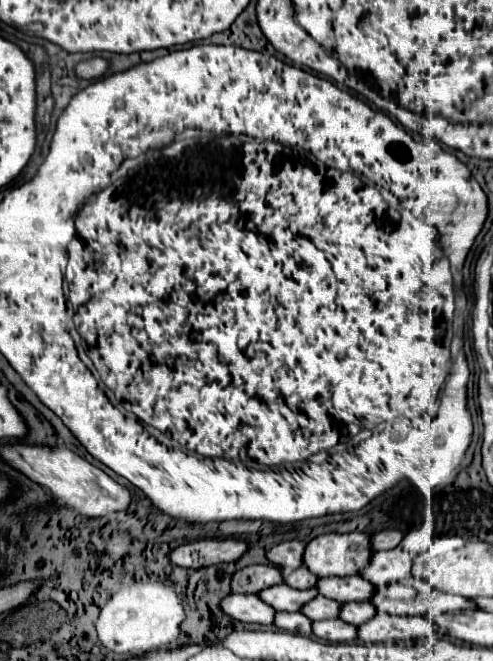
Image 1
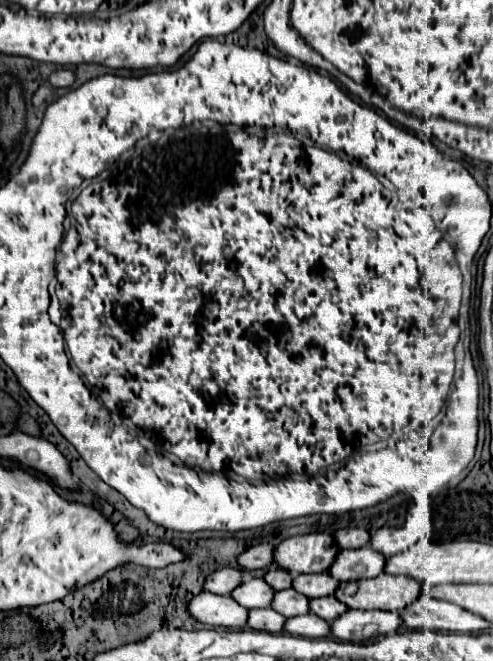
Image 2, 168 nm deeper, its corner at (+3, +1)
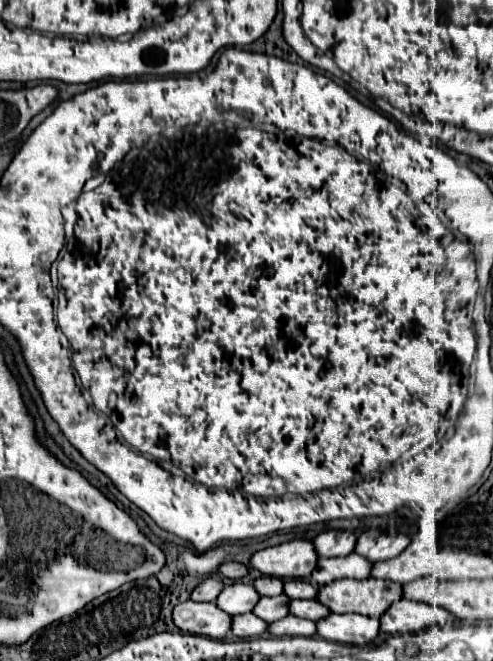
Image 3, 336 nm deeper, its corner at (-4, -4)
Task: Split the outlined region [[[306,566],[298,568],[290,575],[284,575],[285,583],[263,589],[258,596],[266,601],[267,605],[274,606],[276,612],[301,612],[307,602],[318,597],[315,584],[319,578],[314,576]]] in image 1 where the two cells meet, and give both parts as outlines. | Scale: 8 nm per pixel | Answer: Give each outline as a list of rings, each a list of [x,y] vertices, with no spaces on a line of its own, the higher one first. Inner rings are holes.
[[[306,566],[298,568],[292,571],[290,575],[286,573],[286,575],[284,575],[285,583],[290,585],[290,587],[294,587],[294,589],[312,589],[312,586],[318,583],[319,578],[314,576],[310,569],[306,568]]]
[[[280,583],[269,589],[263,589],[258,596],[266,601],[267,605],[274,606],[276,612],[301,612],[307,602],[318,597],[318,591],[315,586],[312,586],[312,589],[299,590],[286,583]]]

